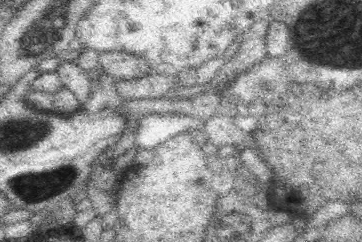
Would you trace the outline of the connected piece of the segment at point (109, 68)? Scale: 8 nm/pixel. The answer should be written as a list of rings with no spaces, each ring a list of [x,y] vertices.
[[[121,51],[103,52],[98,57],[98,69],[116,80],[134,80],[149,73],[150,63],[142,57]]]

